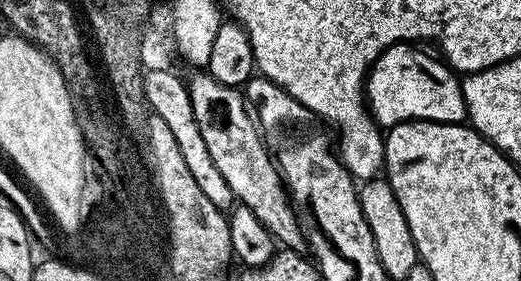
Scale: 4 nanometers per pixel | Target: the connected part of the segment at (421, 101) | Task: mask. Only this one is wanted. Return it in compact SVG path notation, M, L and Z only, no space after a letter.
M397 43L371 65L364 98L374 122L382 129L411 121L465 124L468 116L462 79L441 58L433 59L428 52L416 48L408 43Z

